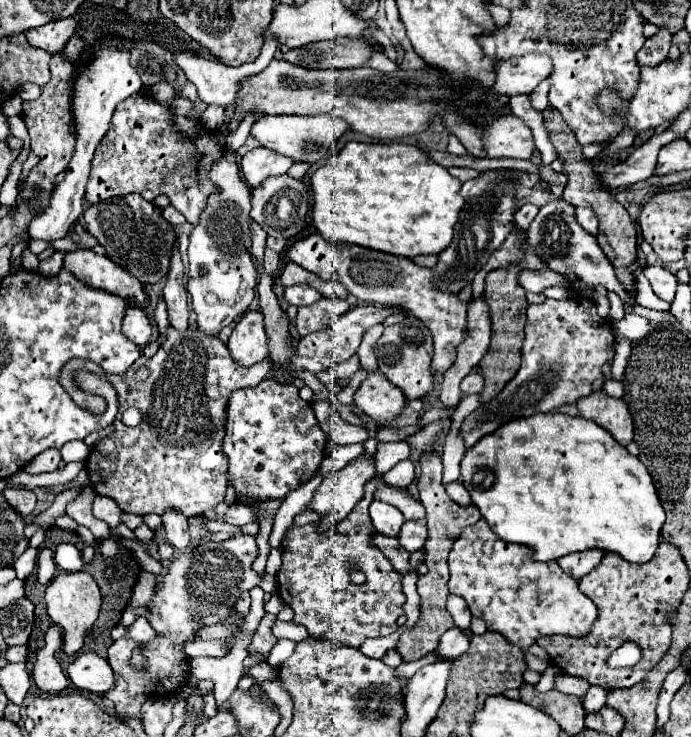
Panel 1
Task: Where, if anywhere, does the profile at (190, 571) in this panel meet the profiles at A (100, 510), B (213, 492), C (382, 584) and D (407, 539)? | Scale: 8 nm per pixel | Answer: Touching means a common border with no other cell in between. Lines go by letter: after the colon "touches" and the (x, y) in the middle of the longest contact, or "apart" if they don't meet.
A: apart
B: apart
C: touches (277, 585)
D: apart

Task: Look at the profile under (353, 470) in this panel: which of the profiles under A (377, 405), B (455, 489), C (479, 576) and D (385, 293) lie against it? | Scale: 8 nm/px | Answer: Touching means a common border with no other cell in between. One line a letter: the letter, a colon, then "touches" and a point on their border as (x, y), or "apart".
A: apart
B: apart
C: apart
D: apart

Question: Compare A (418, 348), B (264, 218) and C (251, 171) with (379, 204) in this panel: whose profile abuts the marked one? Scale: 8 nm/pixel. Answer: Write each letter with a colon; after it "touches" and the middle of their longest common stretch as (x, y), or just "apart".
A: apart
B: touches (310, 196)
C: apart

